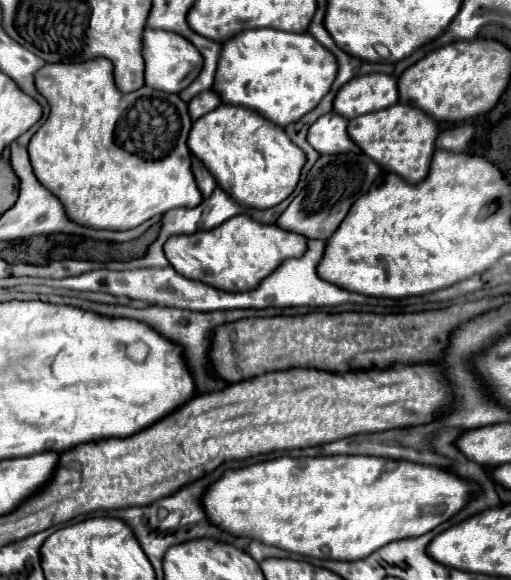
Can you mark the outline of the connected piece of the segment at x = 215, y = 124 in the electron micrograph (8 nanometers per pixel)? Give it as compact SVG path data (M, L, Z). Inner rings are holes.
M222 104L198 118L188 136L188 148L206 164L218 186L248 208L272 208L286 200L294 192L306 164L304 152L288 140L284 128L232 104Z

